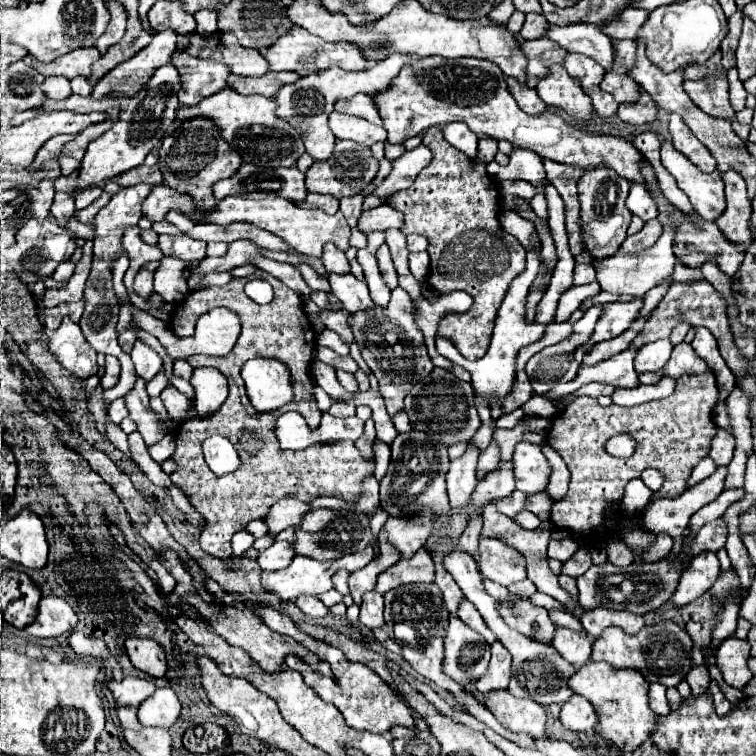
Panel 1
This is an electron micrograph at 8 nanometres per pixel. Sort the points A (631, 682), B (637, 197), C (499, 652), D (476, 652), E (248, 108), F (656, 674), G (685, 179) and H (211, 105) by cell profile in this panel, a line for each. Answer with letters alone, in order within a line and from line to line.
A
B
C
D
E H
F
G

